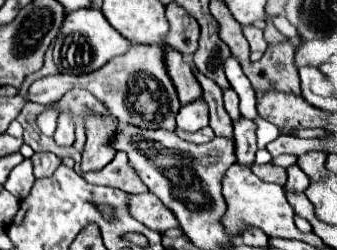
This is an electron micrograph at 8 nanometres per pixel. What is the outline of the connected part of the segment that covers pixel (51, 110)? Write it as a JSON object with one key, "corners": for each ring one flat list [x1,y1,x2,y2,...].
{"corners":[[51,104,49,108,45,108,39,116,37,116,37,126,39,130,45,134,45,136,53,136,55,132,55,126,57,126,57,108,55,104]]}

